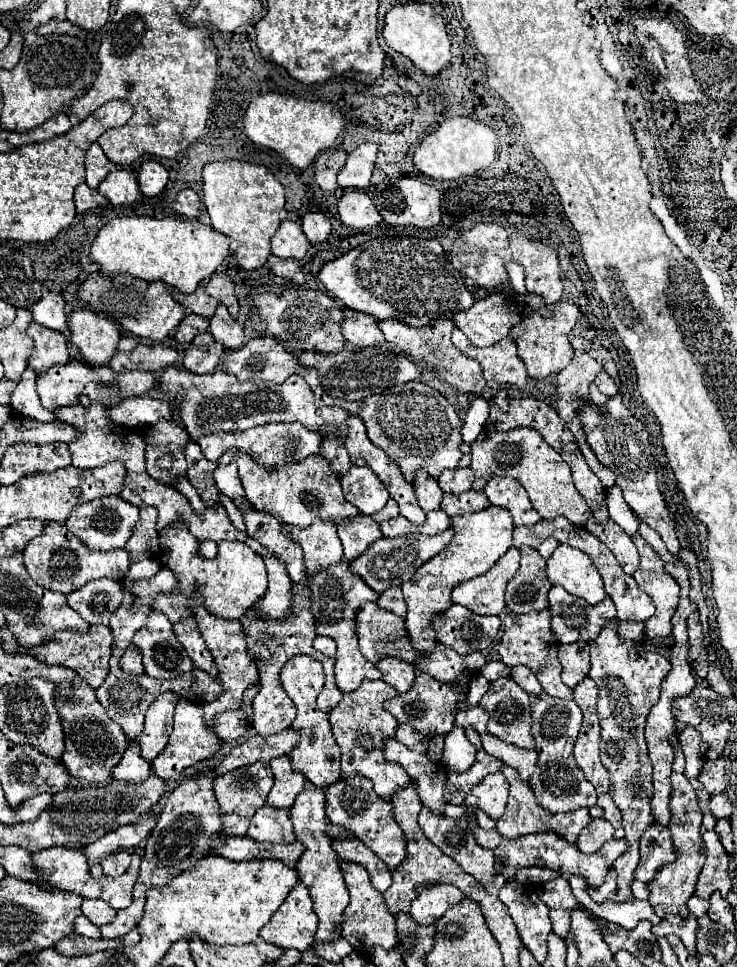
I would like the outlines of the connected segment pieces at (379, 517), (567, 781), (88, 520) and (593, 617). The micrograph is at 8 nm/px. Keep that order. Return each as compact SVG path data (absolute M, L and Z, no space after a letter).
M389 498L389 500L387 500L387 504L385 504L385 508L383 508L383 510L379 510L377 514L373 514L371 518L373 518L375 522L383 522L383 520L391 520L391 518L397 518L399 515L400 513L397 502L395 502L393 498Z
M515 666L511 668L511 678L525 688L525 692L531 698L531 714L533 714L533 738L537 744L537 768L529 780L529 786L533 788L535 800L549 812L567 812L573 808L589 808L597 802L597 794L593 784L585 778L585 774L577 768L573 758L573 744L577 740L579 728L581 728L581 708L573 700L555 700L547 696L539 684L539 680L533 676L531 668Z
M105 496L93 502L85 502L77 506L71 514L69 520L65 520L65 526L87 546L93 550L115 550L123 548L125 542L131 536L131 530L139 518L139 508L133 504L127 504L119 496Z
M553 586L549 590L549 612L553 618L551 630L561 644L577 640L591 642L599 636L601 628L615 618L609 598L591 606L587 600L569 594L563 586Z

